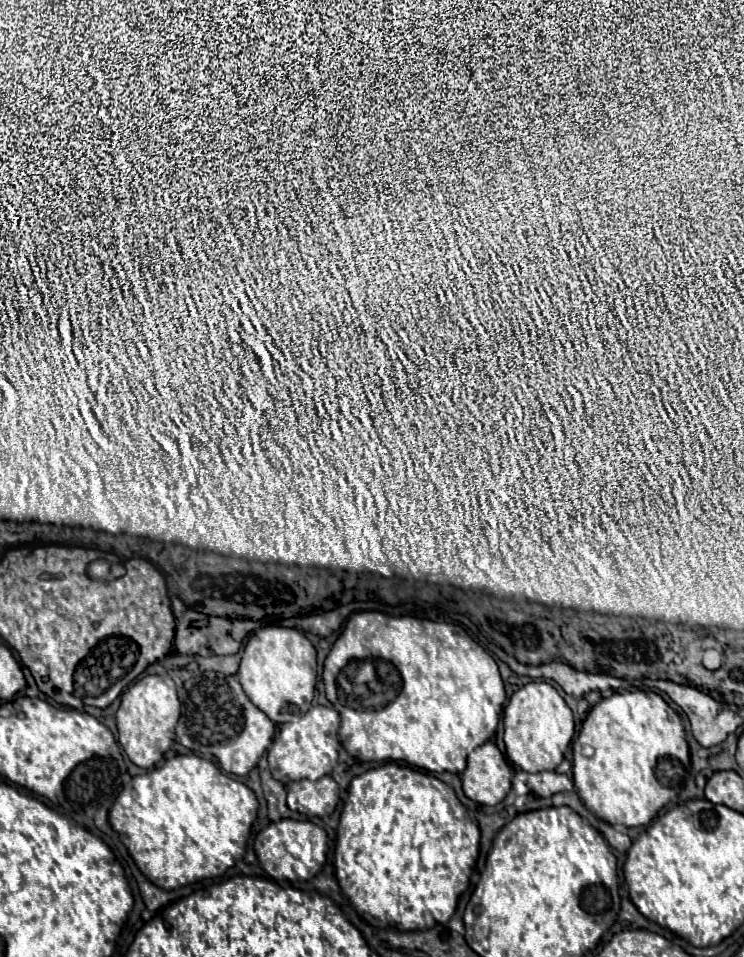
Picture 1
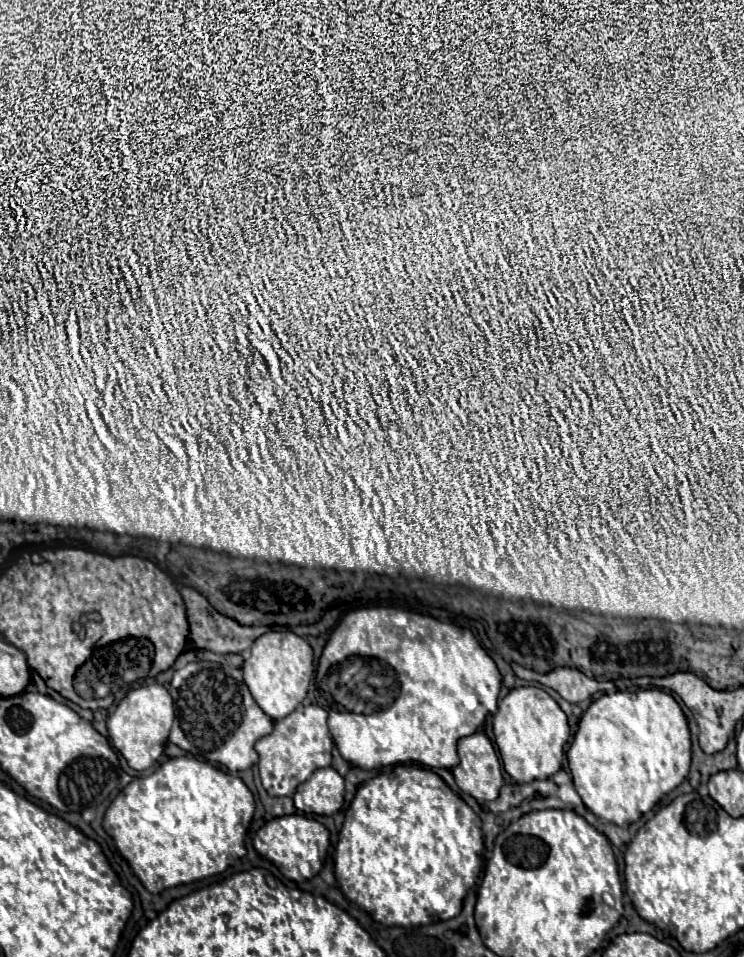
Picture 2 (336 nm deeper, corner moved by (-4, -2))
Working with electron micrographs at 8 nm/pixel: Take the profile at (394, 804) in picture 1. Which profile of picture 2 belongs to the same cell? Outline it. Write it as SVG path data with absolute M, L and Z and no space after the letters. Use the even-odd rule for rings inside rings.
M398 764L358 786L338 836L334 872L344 896L364 908L380 924L422 926L450 920L462 910L466 892L476 884L483 869L483 851L480 818L474 810L432 770Z

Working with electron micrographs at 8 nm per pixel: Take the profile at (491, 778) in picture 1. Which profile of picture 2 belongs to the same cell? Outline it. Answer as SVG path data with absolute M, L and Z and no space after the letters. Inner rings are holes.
M484 732L458 740L460 764L452 768L462 792L474 796L480 804L496 800L502 788L502 768L498 754Z

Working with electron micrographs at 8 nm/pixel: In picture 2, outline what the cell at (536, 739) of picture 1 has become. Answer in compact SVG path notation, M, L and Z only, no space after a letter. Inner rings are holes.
M536 686L514 688L498 704L494 716L494 736L500 750L504 770L516 784L530 784L554 776L562 768L564 746L570 738L568 718L556 700Z

